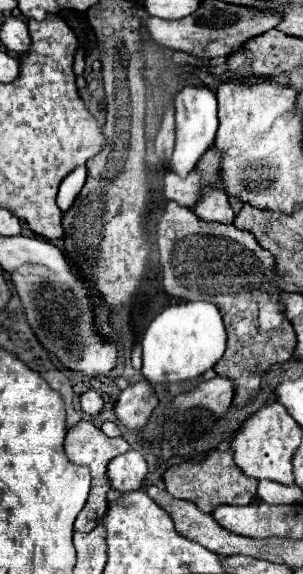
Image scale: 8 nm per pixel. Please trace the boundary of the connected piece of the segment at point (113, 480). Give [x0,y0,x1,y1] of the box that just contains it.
[108,450,148,492]

